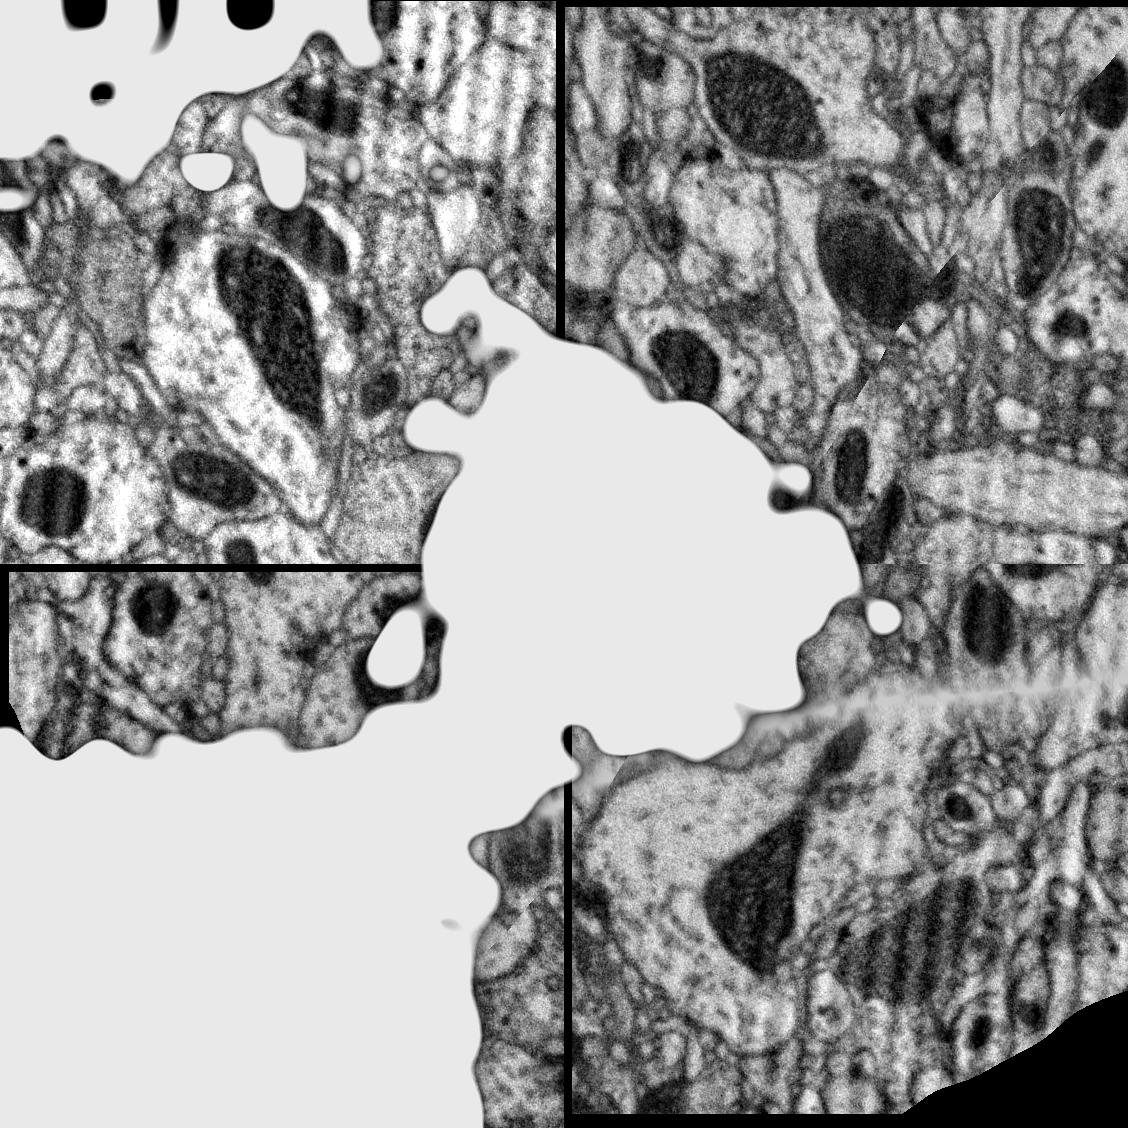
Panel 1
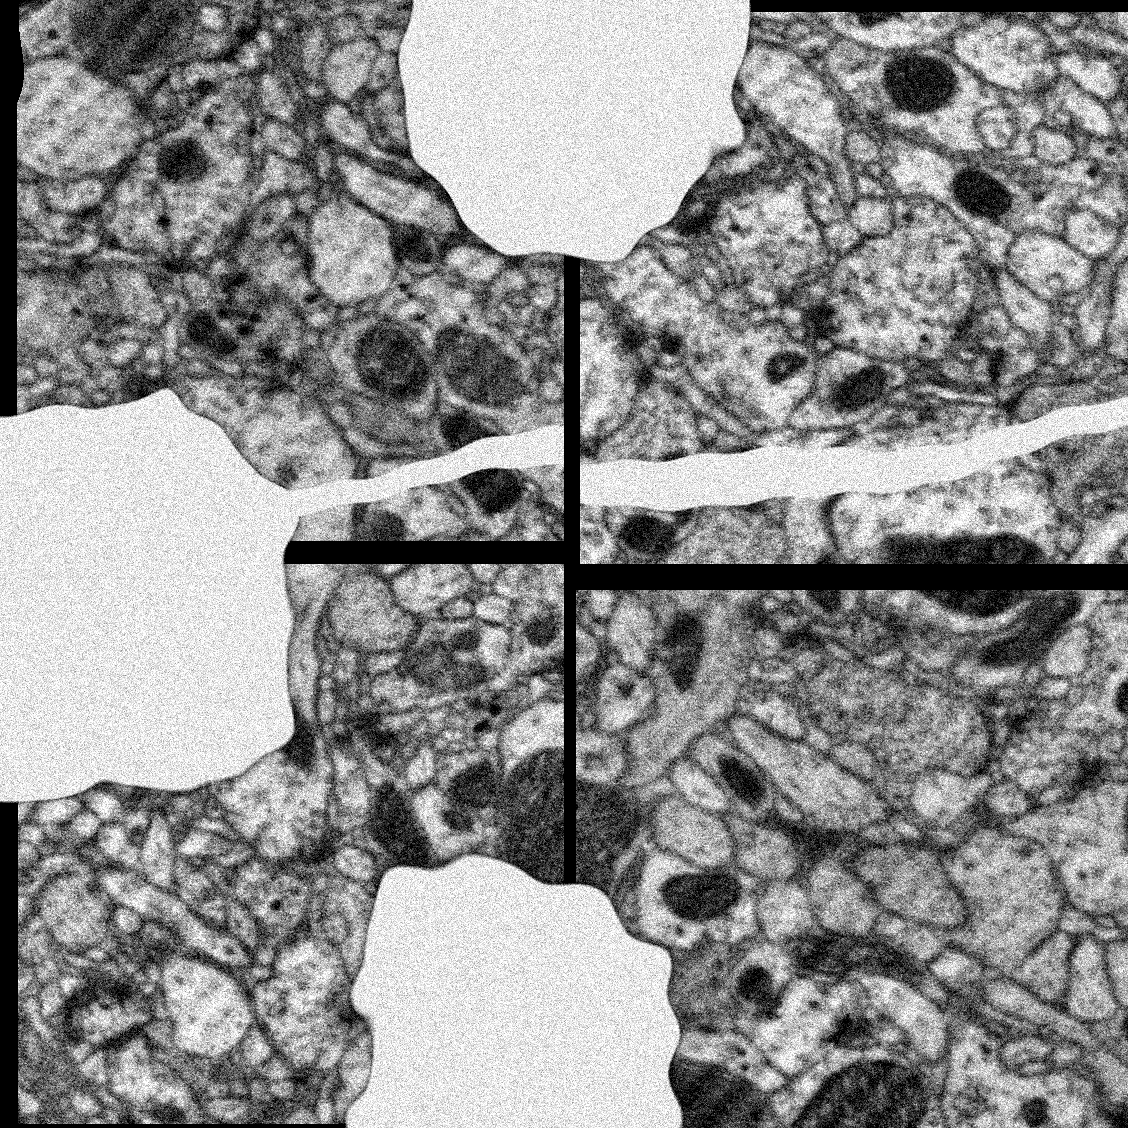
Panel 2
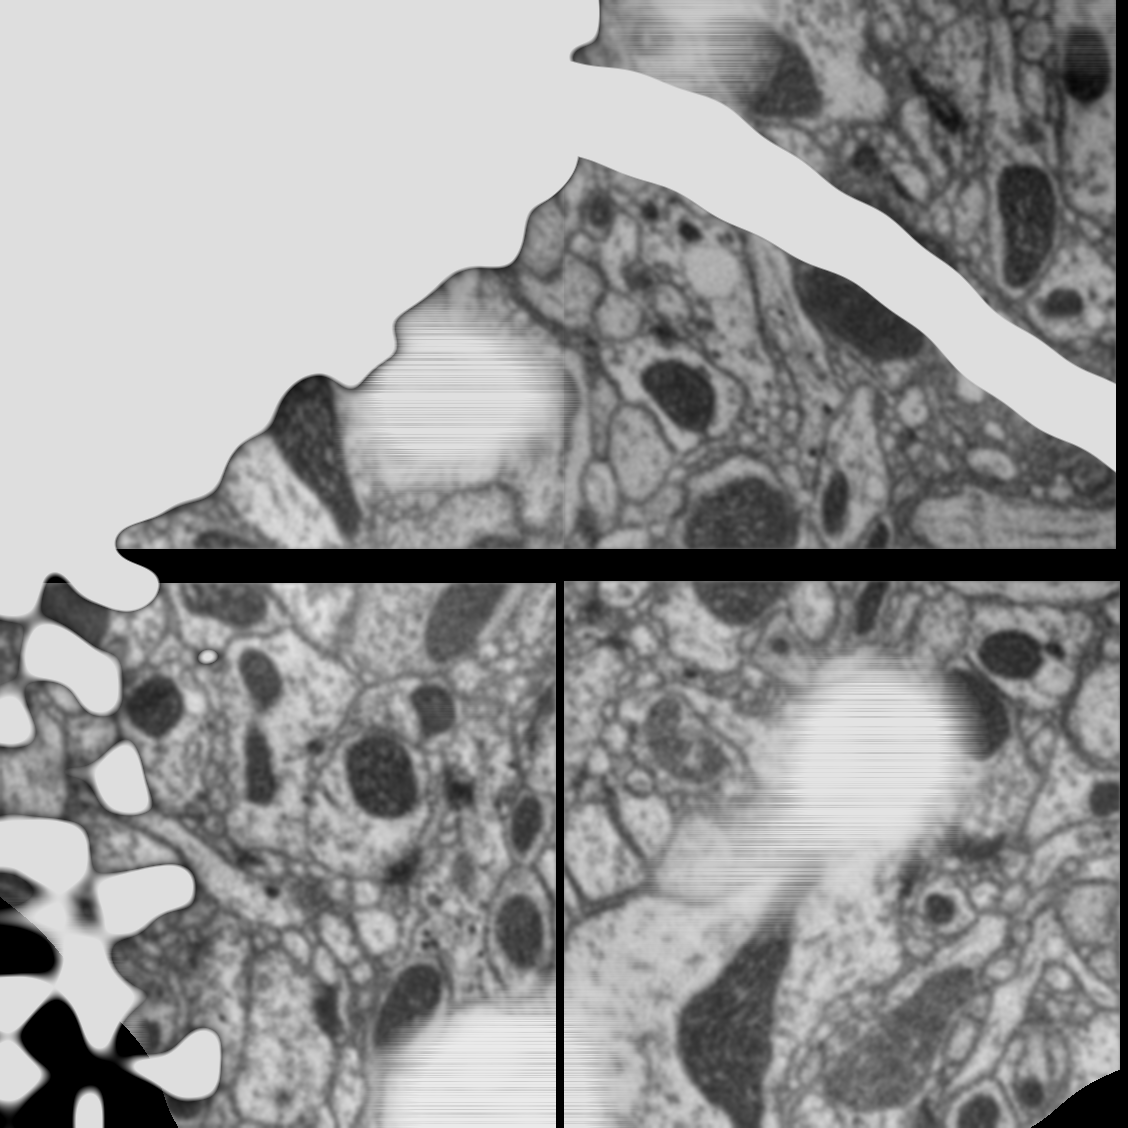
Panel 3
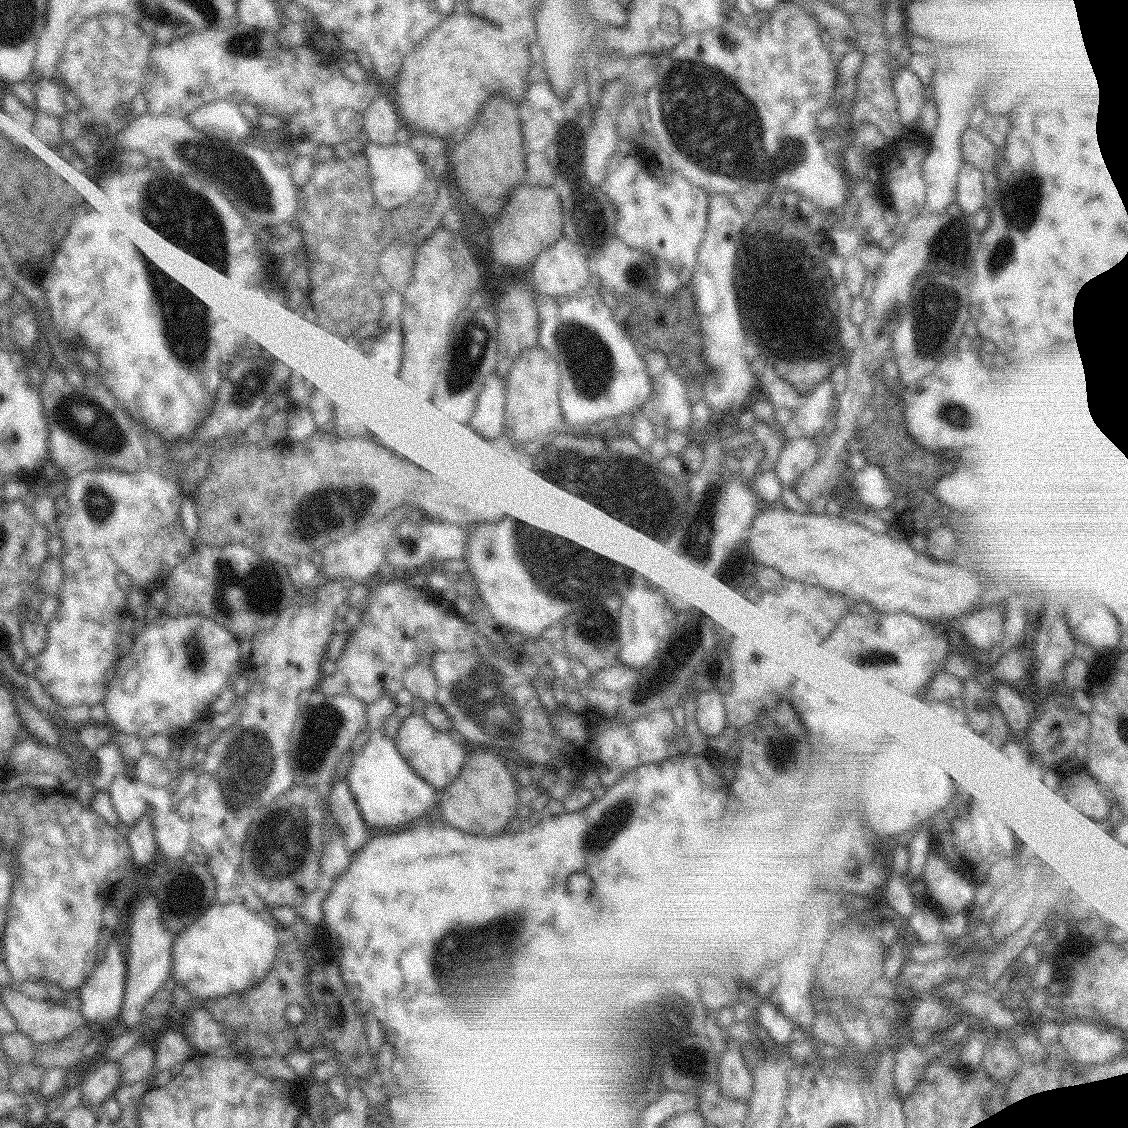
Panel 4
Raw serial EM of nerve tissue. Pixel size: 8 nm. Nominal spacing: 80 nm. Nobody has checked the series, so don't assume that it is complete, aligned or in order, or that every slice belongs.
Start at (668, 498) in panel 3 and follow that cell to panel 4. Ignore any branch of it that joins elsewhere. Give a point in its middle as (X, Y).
(285, 502)

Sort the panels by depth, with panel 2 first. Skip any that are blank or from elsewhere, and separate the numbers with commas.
2, 4, 1, 3

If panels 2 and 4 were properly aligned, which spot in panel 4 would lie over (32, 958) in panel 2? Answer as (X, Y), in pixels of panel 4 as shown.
(916, 976)

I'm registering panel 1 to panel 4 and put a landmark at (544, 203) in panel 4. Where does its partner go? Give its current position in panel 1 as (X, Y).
(614, 221)

